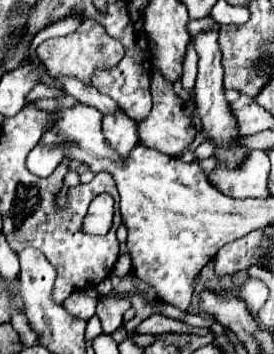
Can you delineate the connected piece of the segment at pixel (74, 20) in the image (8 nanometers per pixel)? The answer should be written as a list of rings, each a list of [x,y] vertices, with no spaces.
[[[69,16],[69,18],[63,18],[63,20],[59,20],[59,22],[55,22],[55,24],[51,24],[51,26],[47,26],[45,30],[41,30],[35,38],[33,38],[33,48],[37,48],[39,42],[43,42],[43,40],[47,40],[47,38],[55,38],[55,36],[65,36],[65,34],[69,34],[69,32],[73,32],[73,30],[77,30],[77,26],[81,24],[81,18],[77,18],[77,16]]]

